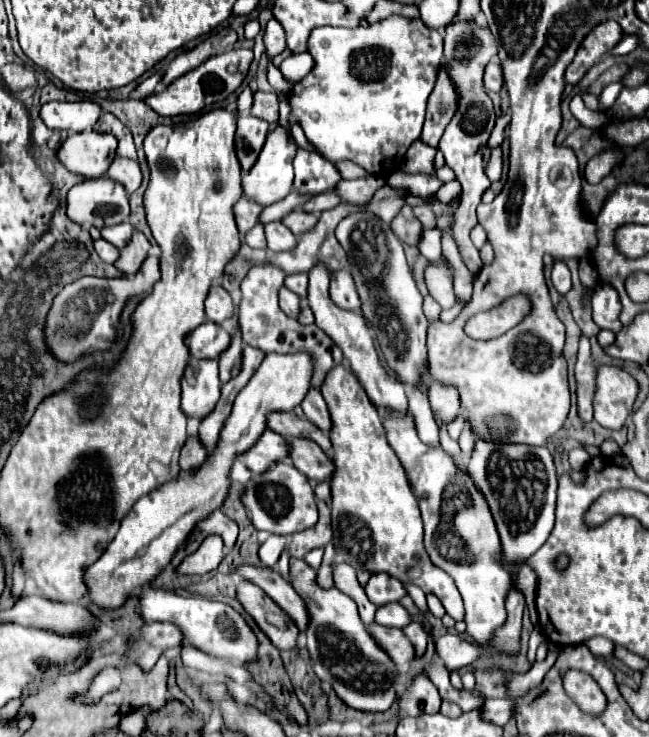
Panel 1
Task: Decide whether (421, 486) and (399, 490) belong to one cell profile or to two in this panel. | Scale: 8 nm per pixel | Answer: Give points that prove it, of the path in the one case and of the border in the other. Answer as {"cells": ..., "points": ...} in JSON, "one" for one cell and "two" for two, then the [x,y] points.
{"cells":"two","points":[[387,437],[389,445],[397,454],[407,474],[411,491],[417,498],[424,527],[423,542]]}

